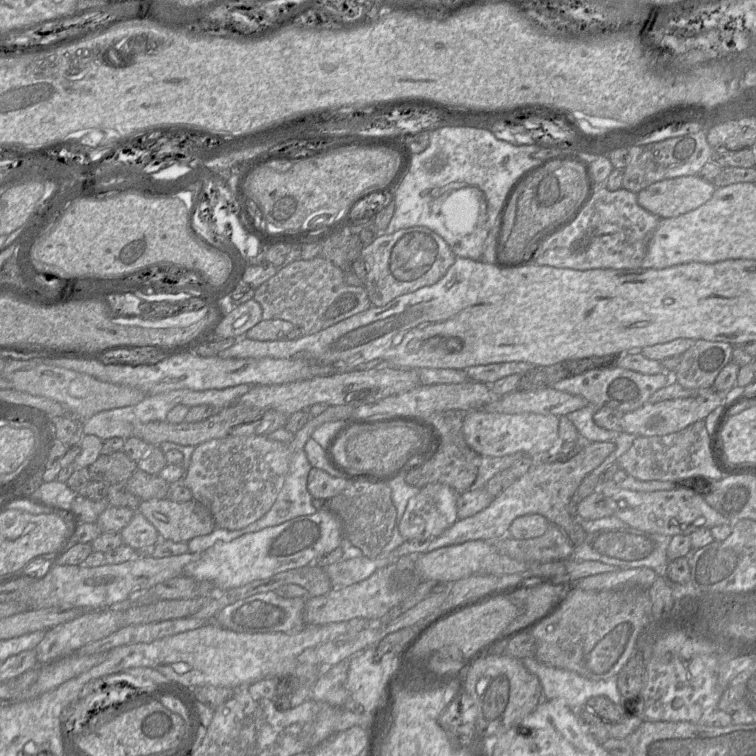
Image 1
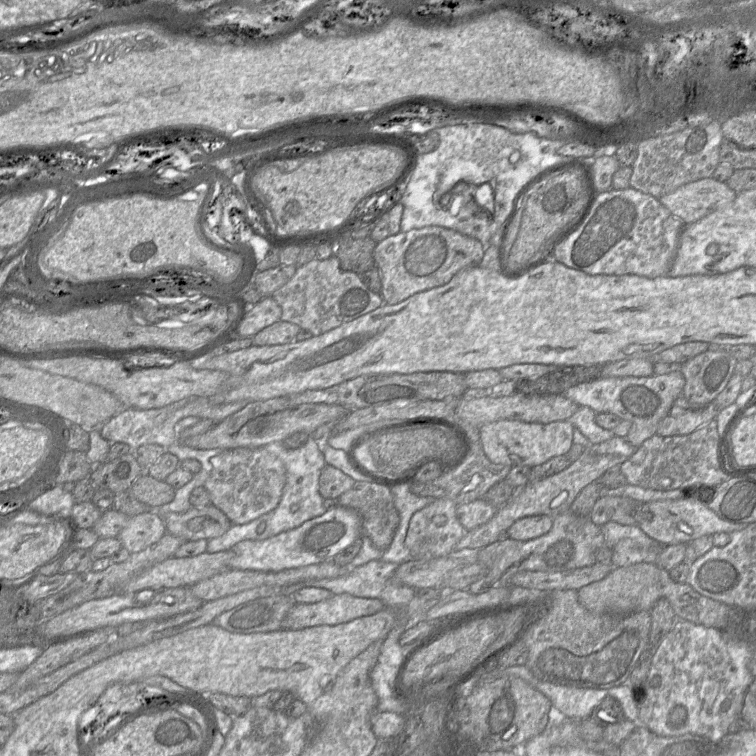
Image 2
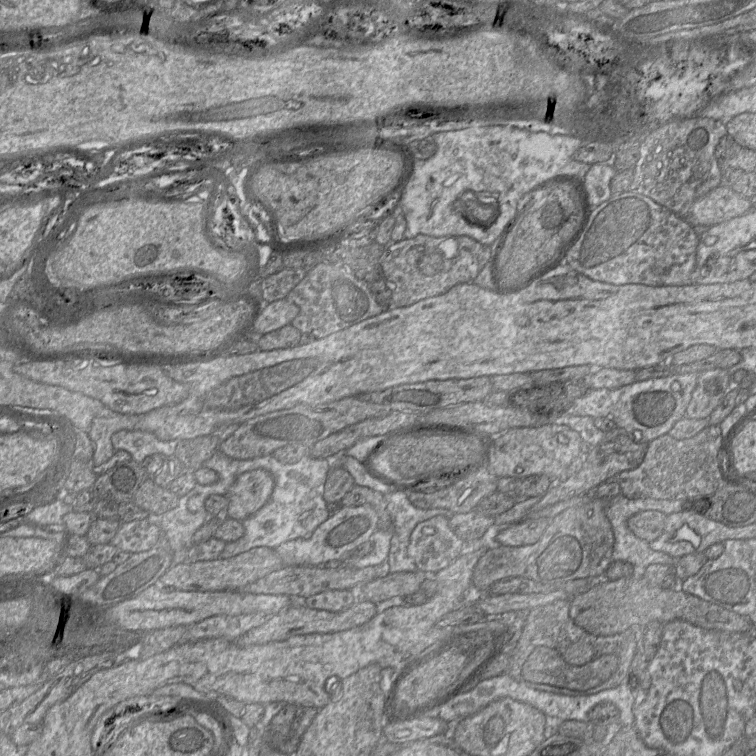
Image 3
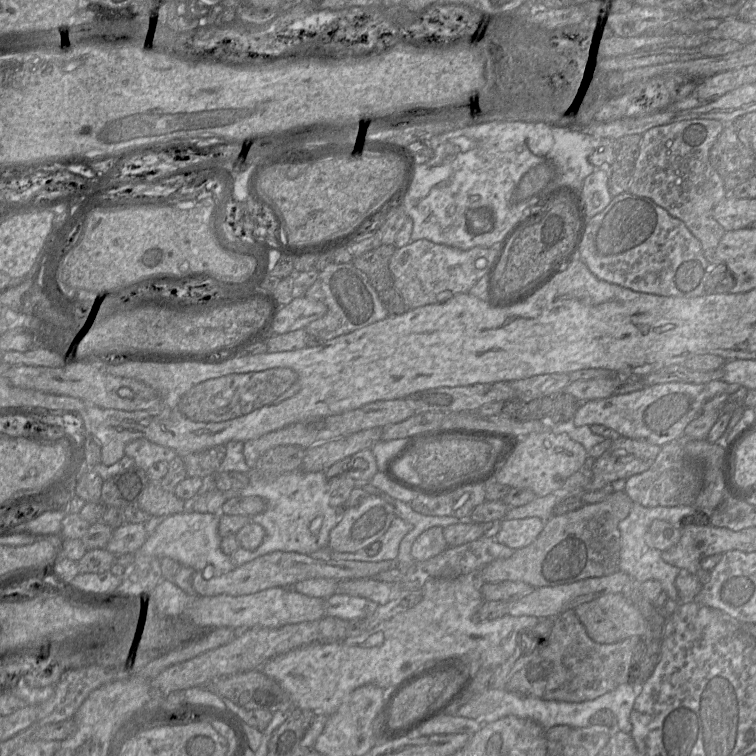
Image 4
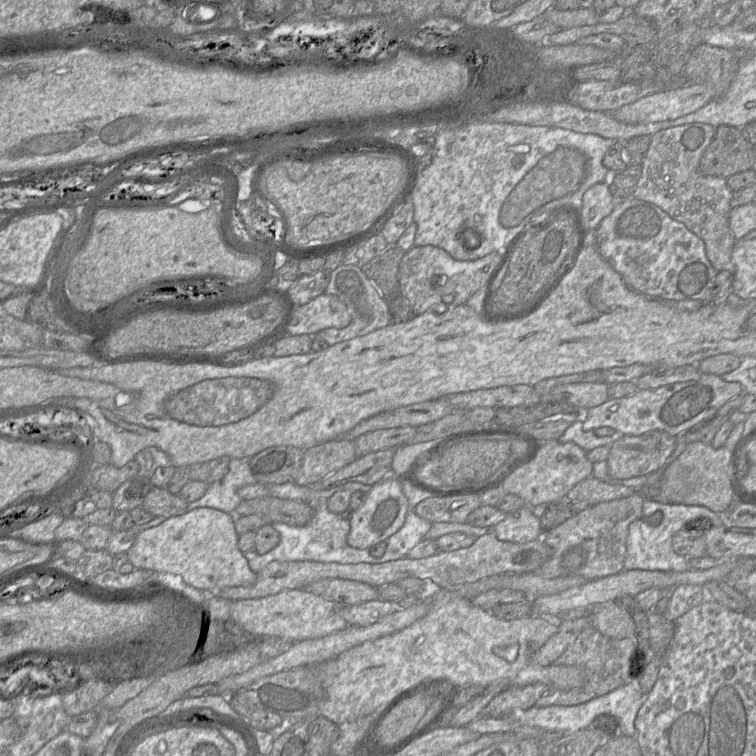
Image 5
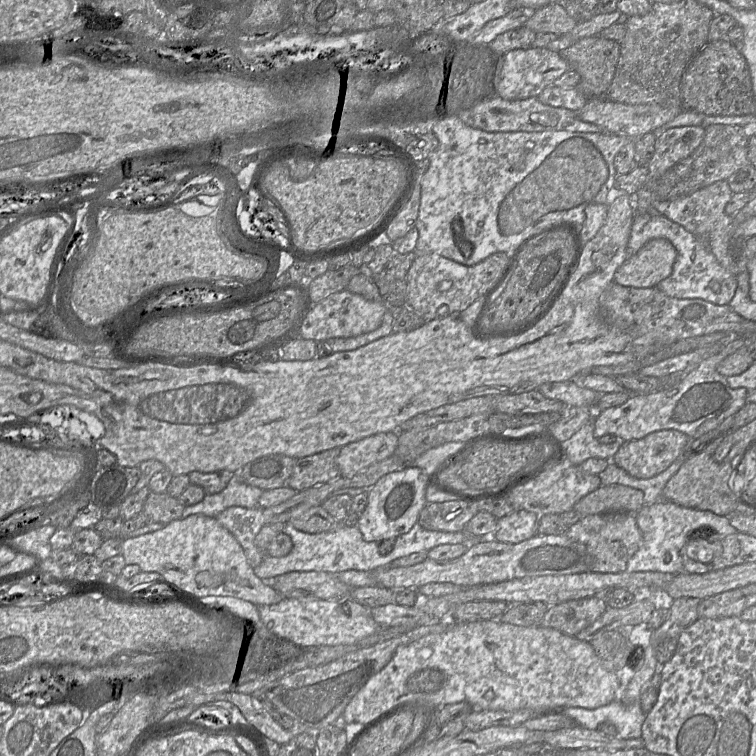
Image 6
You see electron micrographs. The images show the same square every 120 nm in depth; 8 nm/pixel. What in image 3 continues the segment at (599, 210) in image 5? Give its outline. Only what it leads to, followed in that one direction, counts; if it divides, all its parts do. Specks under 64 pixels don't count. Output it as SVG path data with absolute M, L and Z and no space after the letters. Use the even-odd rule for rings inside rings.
M612 162L592 165L586 176L582 176L587 206L590 210L606 202L612 196L610 183L617 174Z

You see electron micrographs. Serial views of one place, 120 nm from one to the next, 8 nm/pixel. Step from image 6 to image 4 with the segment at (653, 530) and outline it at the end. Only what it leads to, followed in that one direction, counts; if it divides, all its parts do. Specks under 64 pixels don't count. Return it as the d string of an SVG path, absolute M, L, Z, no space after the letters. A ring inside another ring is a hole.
M633 503L629 515L619 522L621 533L621 553L619 570L627 573L633 580L644 582L649 579L658 580L664 591L672 600L679 600L679 592L676 587L676 578L680 568L667 563L661 556L662 551L656 549L651 543L649 527L656 520L665 520L670 523L679 523L686 516L693 515L696 510L701 510L693 505L677 506L644 506Z

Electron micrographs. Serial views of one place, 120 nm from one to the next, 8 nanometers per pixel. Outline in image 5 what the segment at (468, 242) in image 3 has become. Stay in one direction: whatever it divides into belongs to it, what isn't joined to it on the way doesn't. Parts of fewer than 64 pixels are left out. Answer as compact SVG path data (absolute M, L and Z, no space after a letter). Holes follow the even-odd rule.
M413 246L406 251L398 270L400 294L407 300L415 315L433 310L434 305L446 303L449 307L465 304L488 280L500 265L503 254L492 252L472 261L456 260L445 250L433 246Z

